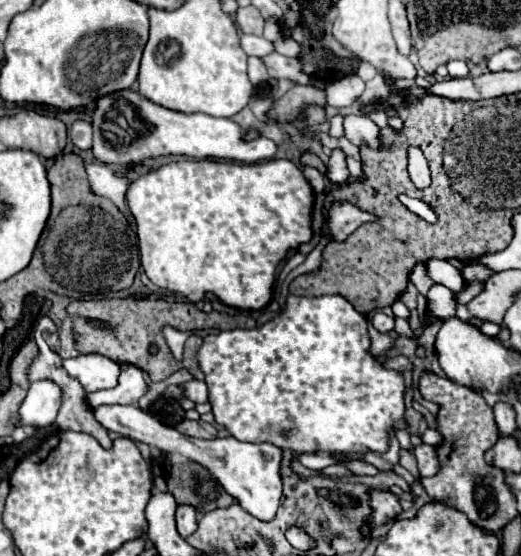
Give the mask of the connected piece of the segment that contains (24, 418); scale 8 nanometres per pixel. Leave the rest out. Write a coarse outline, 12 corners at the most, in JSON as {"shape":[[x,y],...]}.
{"shape":[[42,379],[30,385],[18,425],[48,427],[62,403],[62,387]]}

